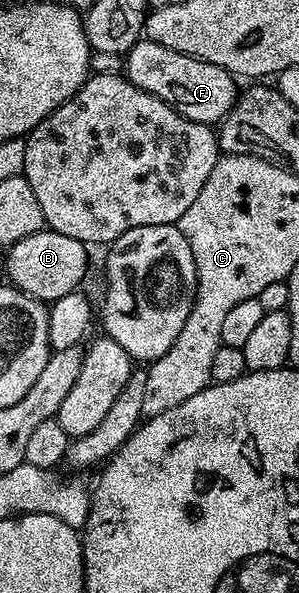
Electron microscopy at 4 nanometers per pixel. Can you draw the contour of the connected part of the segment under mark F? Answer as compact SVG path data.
M136 42L134 48L128 50L123 62L123 73L138 88L158 96L158 100L170 104L179 114L195 122L219 124L228 117L236 103L237 79L229 70L218 68L218 64L204 62L201 58L174 52L161 42Z

